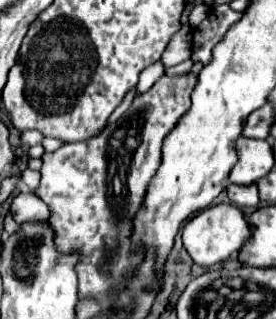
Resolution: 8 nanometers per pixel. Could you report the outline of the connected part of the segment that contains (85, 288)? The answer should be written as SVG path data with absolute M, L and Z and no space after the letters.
M193 71L185 73L185 75L177 75L177 77L169 77L169 75L161 75L155 85L143 93L137 95L131 103L131 107L115 121L109 123L105 127L105 131L101 135L97 135L97 139L89 139L89 143L65 143L63 147L59 147L53 153L45 153L43 155L43 167L41 167L41 183L39 189L35 191L51 209L51 221L53 221L53 229L55 229L55 243L57 249L61 253L69 253L69 251L79 251L79 265L77 265L77 275L79 275L79 295L101 295L101 291L105 291L105 287L109 287L109 283L113 283L113 279L117 279L117 275L121 275L121 271L125 271L125 267L129 267L129 219L133 219L133 215L137 213L137 207L141 207L141 195L145 195L145 187L149 185L149 179L153 179L153 175L157 173L157 167L161 163L161 143L163 137L167 135L167 131L173 129L173 125L177 123L177 119L189 109L189 99L193 93L193 87L197 83L197 75Z

